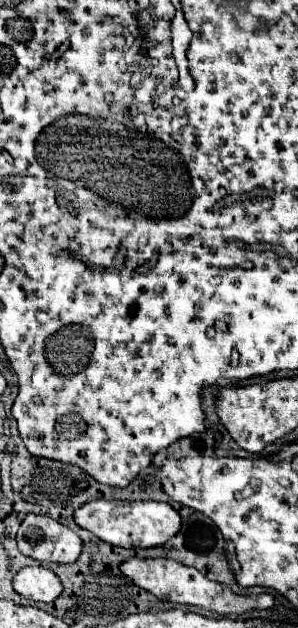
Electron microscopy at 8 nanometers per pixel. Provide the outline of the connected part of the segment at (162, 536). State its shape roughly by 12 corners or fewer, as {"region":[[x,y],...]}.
{"region":[[90,500],[74,522],[120,548],[180,530],[168,502]]}

